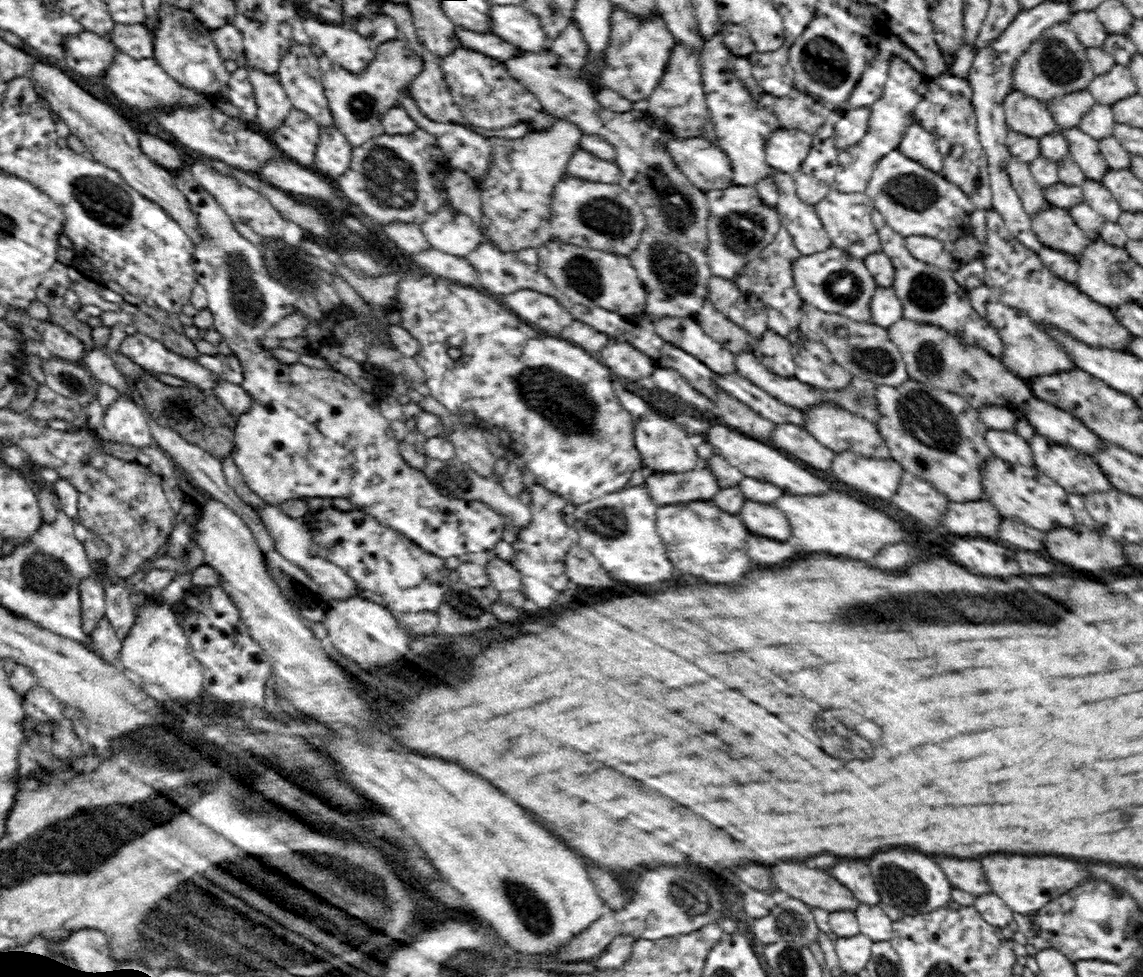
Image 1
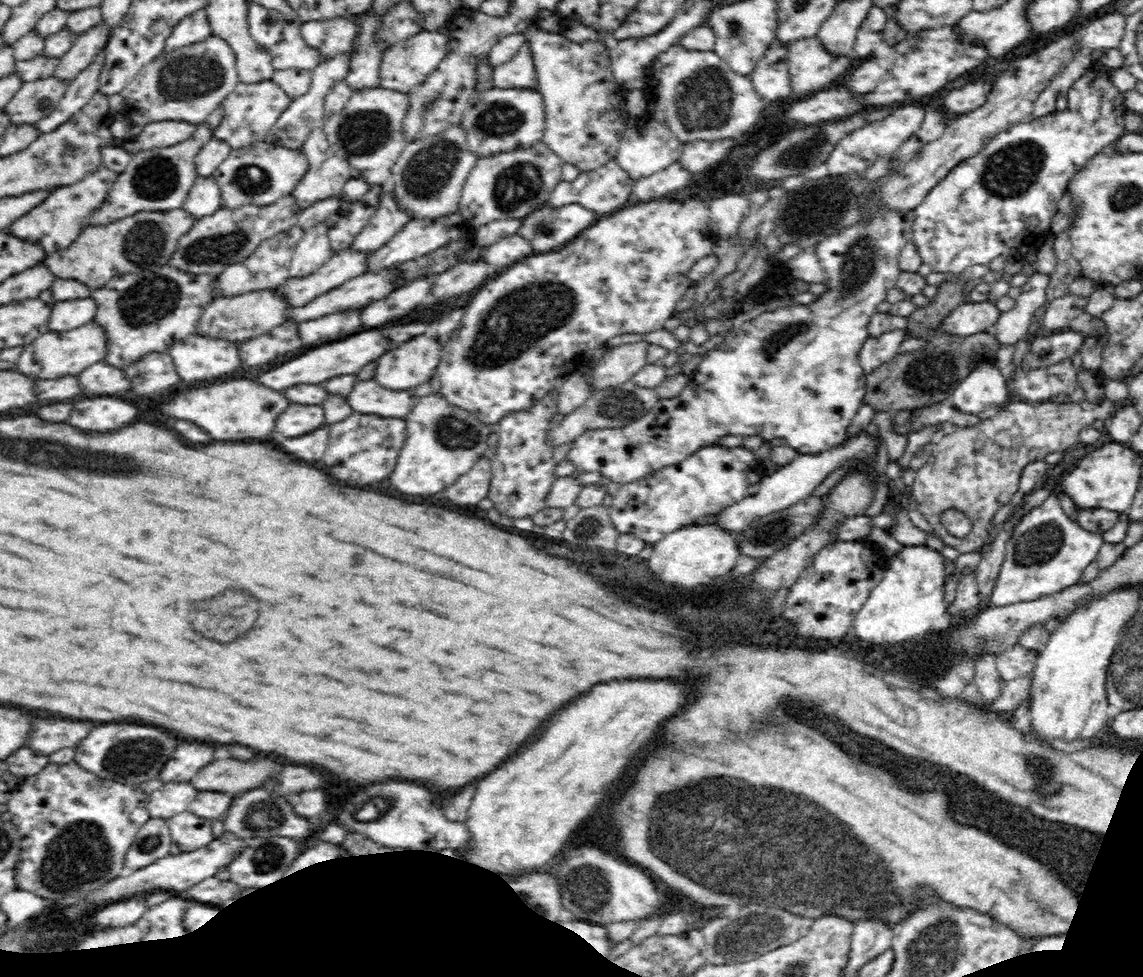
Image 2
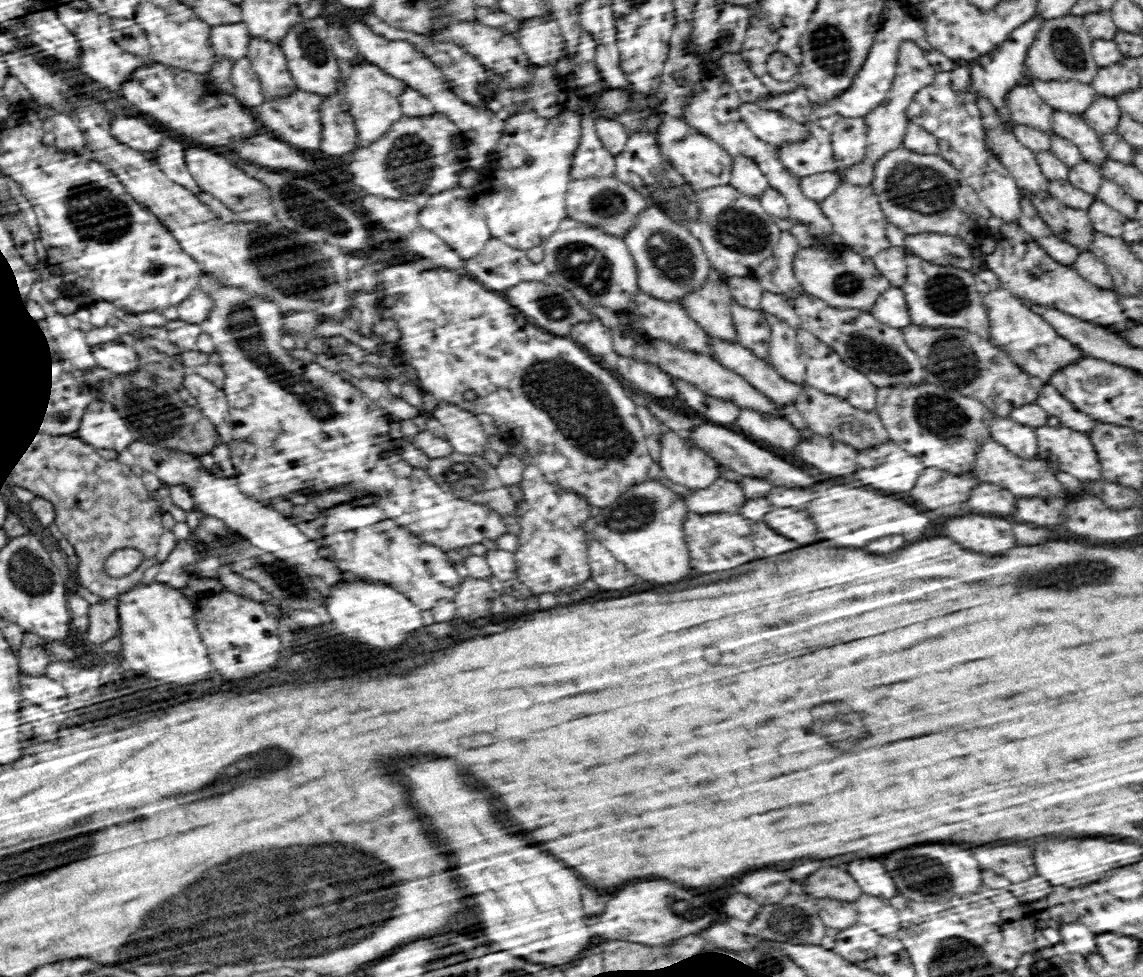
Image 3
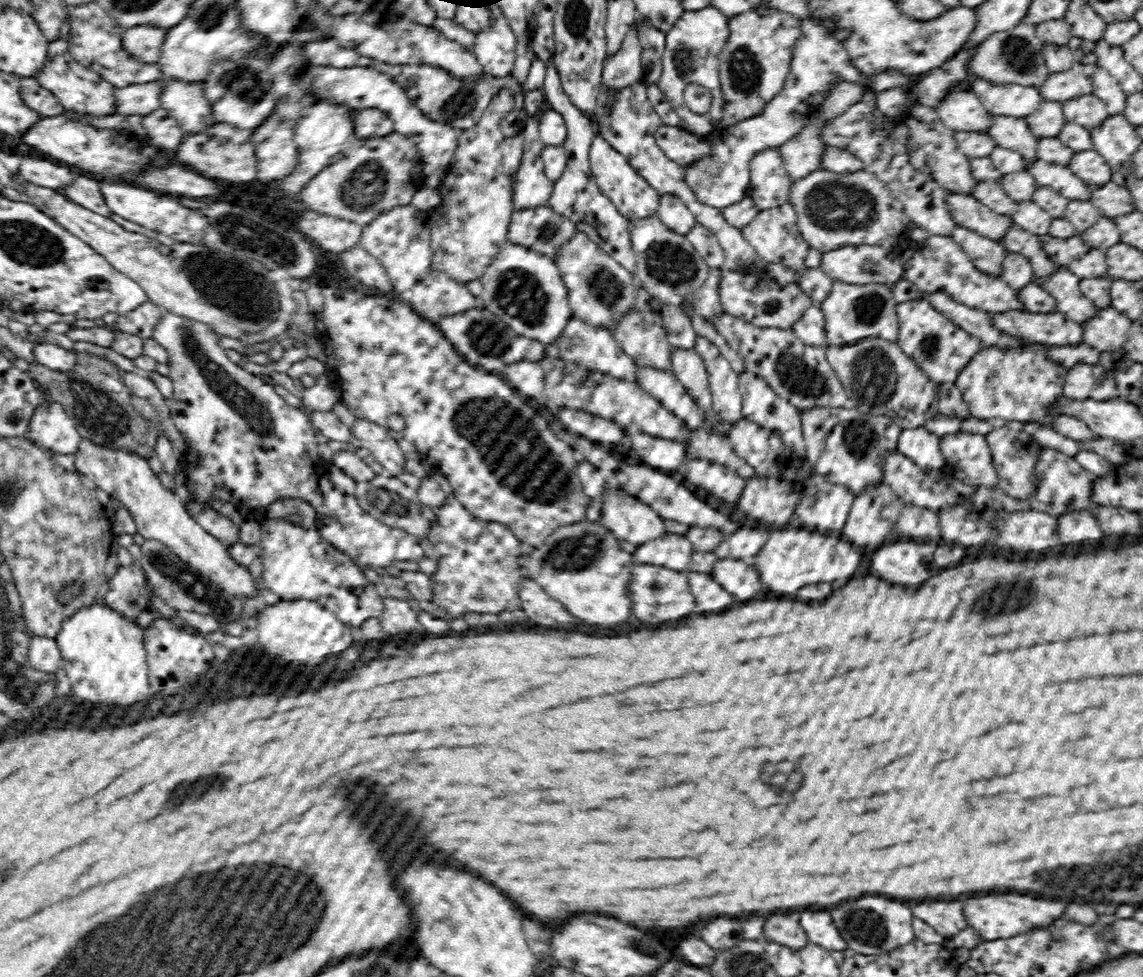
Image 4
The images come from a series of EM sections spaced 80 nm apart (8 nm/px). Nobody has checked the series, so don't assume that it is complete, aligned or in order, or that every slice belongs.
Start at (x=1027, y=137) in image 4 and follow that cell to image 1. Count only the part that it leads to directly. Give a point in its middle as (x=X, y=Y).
(x=1084, y=149)

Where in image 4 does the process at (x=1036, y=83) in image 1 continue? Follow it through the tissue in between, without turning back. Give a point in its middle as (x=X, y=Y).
(x=1012, y=58)

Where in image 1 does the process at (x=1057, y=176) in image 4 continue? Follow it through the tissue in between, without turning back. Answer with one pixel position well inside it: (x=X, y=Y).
(x=1134, y=197)

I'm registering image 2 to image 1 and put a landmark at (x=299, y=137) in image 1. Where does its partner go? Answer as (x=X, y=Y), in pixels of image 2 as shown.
(x=804, y=68)

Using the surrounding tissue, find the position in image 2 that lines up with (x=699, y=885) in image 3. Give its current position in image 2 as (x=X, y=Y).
(x=347, y=789)

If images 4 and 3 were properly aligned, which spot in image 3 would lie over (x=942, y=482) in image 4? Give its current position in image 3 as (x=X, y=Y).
(x=1033, y=467)

